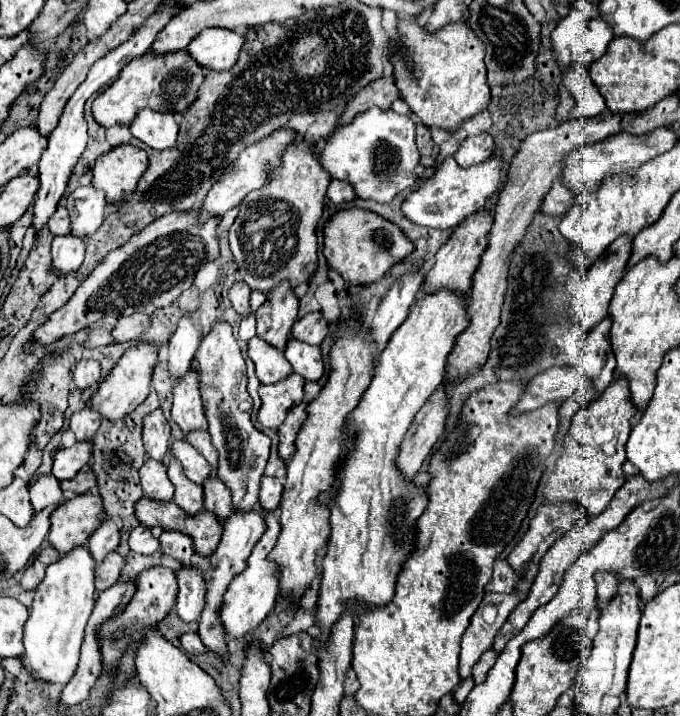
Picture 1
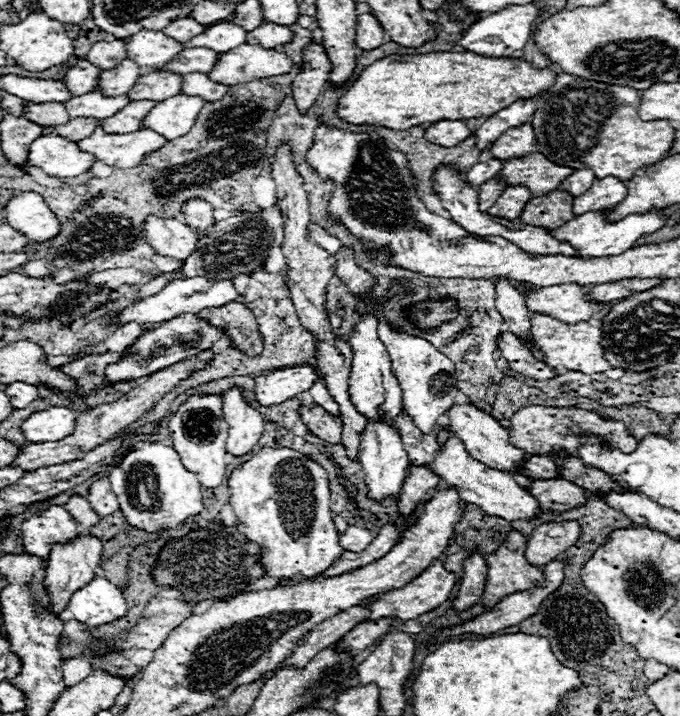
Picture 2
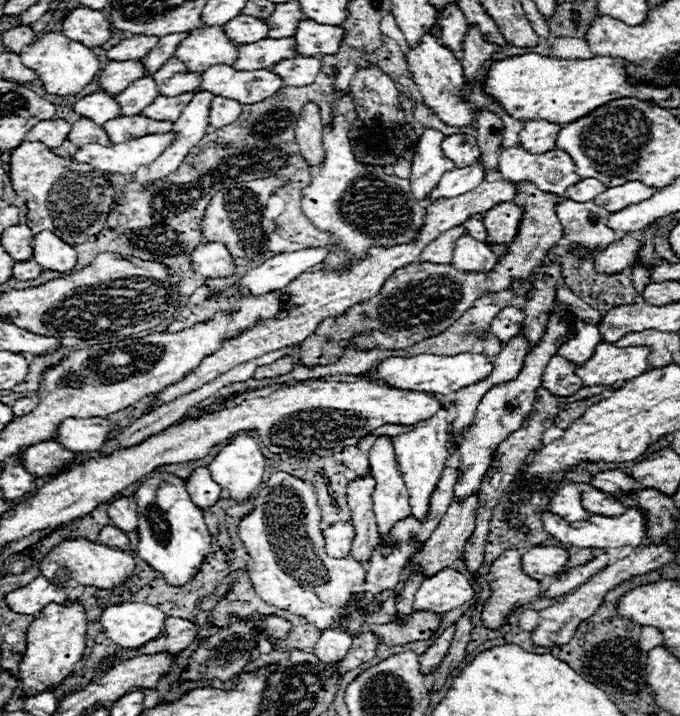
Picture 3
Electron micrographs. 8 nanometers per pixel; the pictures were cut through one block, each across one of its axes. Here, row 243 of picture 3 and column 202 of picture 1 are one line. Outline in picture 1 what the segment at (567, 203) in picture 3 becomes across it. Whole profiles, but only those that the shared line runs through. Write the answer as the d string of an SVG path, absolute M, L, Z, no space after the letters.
M182 564L176 572L178 580L178 598L176 614L184 622L196 622L206 606L206 580L204 572L196 566Z

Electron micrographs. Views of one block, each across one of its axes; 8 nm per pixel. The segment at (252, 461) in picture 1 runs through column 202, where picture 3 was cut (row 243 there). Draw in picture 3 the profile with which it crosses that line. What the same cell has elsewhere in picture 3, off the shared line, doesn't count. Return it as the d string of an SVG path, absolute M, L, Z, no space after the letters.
M336 86L336 98L332 110L336 112L336 118L330 124L324 126L324 160L322 166L312 174L310 184L302 190L302 212L310 222L324 232L330 232L340 246L344 246L346 254L350 258L364 258L366 250L370 246L396 246L396 244L406 244L418 236L418 230L424 226L426 218L426 208L420 206L420 202L414 198L410 190L410 182L406 178L398 176L388 176L384 166L368 166L360 164L354 154L352 154L352 144L348 138L348 130L352 128L356 120L356 104L352 100L352 94L346 92L342 94Z

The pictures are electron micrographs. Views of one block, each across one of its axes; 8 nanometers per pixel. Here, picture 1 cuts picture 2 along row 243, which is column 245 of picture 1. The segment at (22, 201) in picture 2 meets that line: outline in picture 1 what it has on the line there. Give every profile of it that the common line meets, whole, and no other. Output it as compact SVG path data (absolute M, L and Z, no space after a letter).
M206 28L186 48L198 64L210 70L230 70L246 42L246 36L230 28Z

